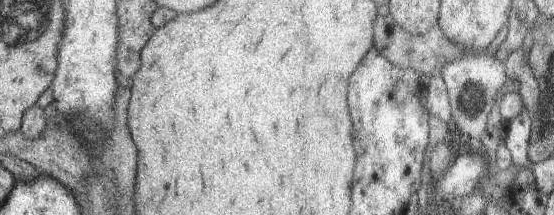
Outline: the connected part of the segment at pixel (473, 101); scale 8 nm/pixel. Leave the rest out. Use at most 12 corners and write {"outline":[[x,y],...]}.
{"outline":[[481,53],[443,72],[454,120],[477,141],[510,79],[508,62]]}

